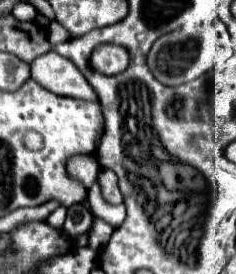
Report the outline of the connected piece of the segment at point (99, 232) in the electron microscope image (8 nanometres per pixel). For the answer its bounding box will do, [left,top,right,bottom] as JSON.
[89,221,113,253]

